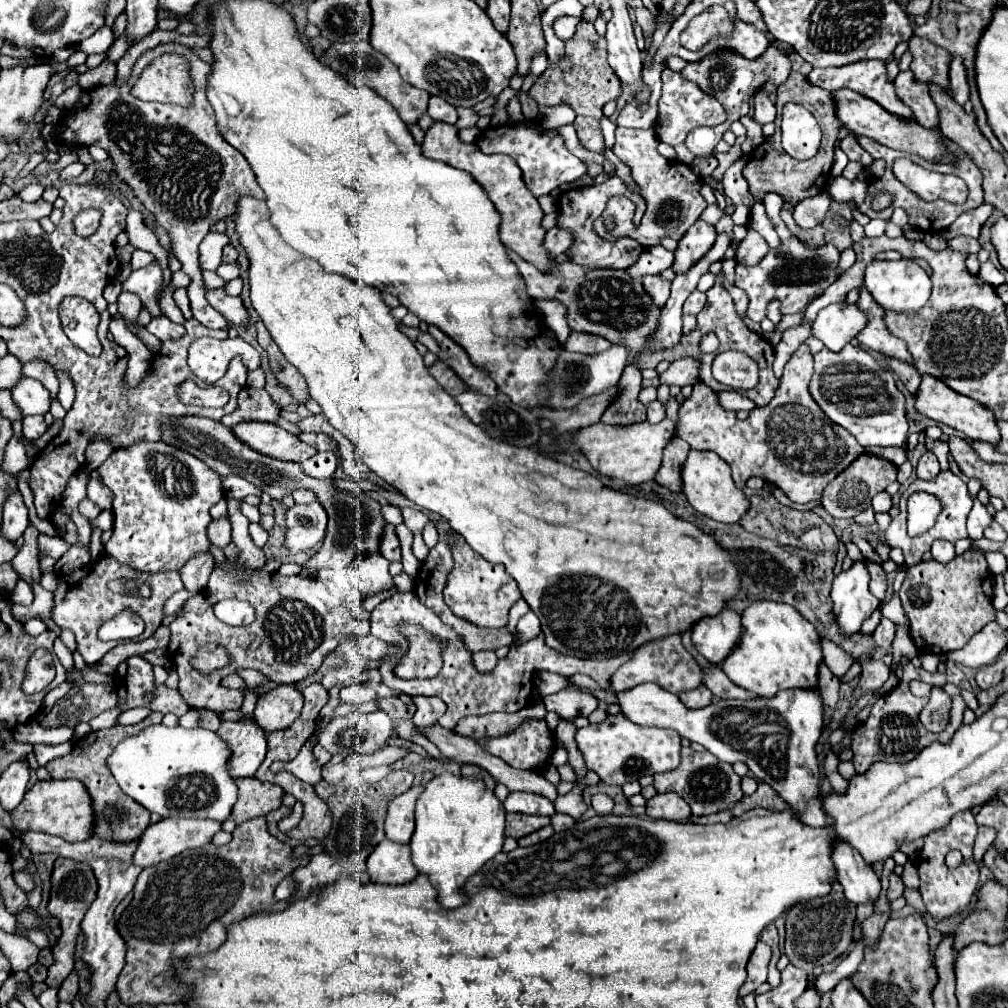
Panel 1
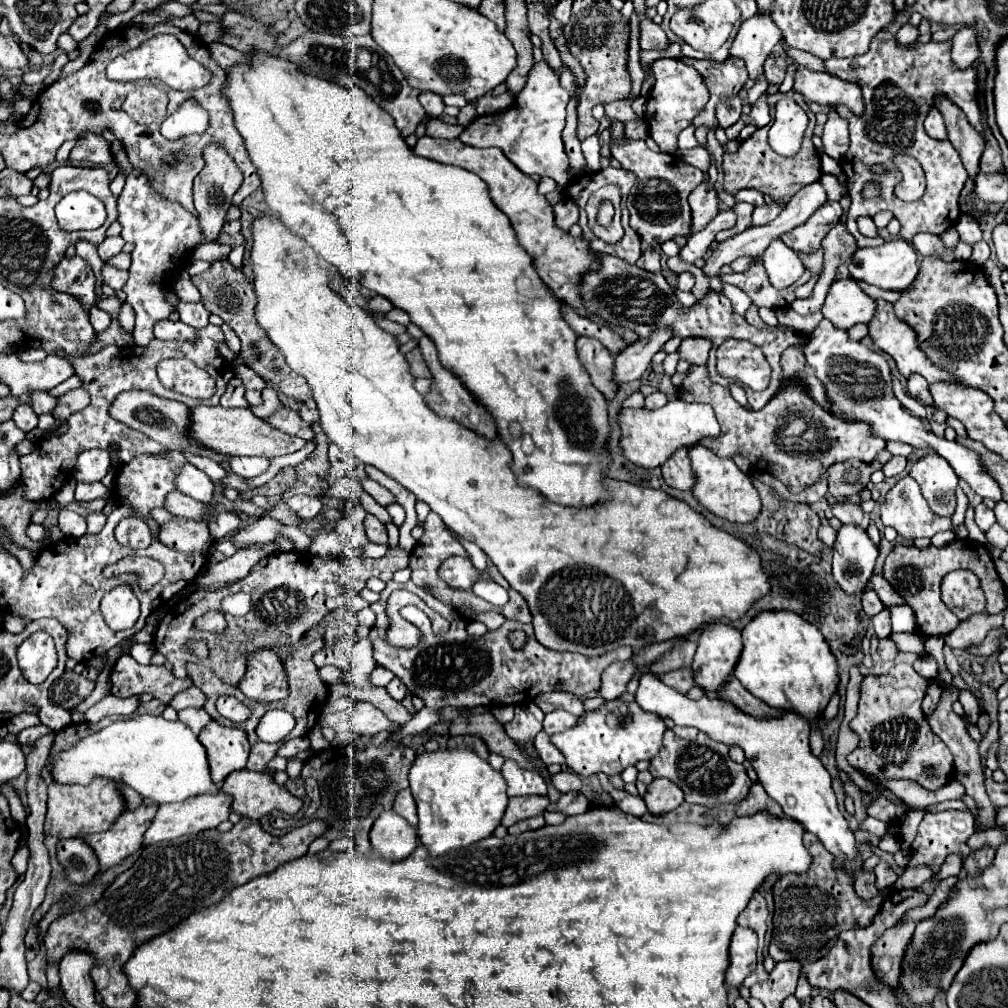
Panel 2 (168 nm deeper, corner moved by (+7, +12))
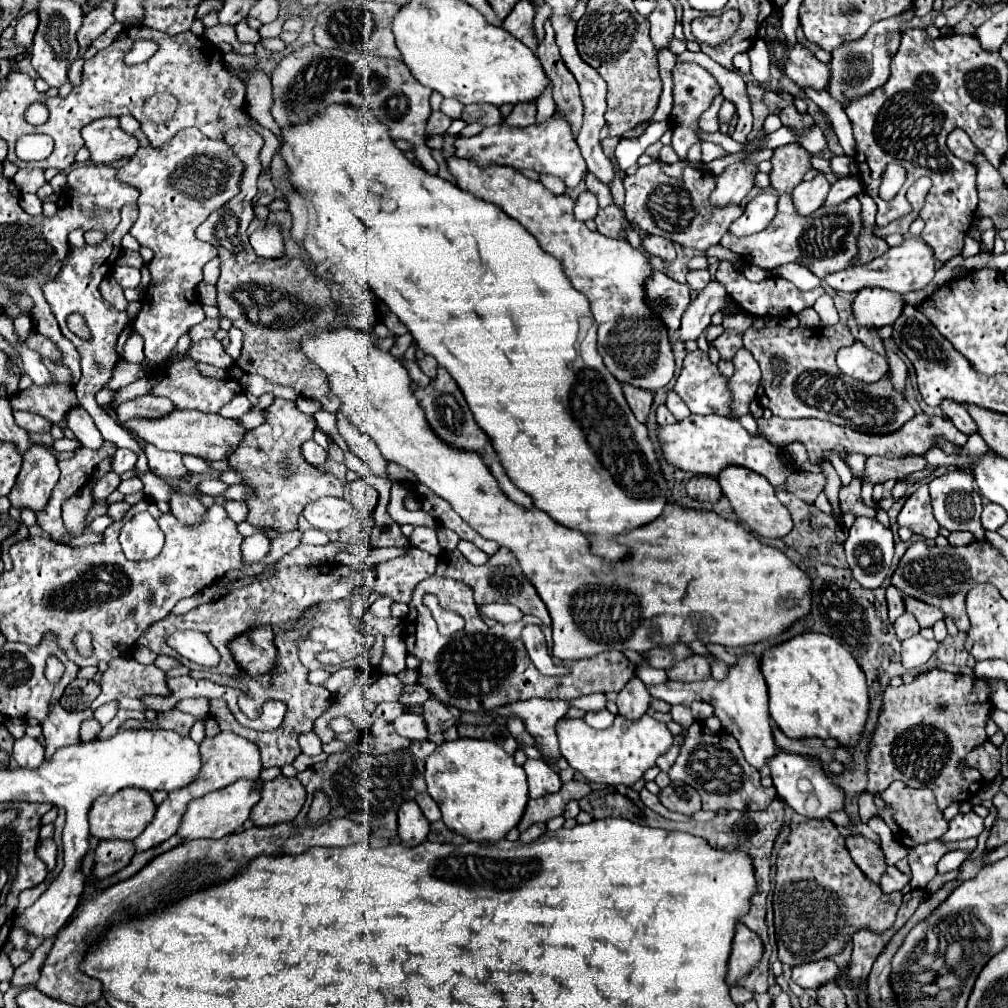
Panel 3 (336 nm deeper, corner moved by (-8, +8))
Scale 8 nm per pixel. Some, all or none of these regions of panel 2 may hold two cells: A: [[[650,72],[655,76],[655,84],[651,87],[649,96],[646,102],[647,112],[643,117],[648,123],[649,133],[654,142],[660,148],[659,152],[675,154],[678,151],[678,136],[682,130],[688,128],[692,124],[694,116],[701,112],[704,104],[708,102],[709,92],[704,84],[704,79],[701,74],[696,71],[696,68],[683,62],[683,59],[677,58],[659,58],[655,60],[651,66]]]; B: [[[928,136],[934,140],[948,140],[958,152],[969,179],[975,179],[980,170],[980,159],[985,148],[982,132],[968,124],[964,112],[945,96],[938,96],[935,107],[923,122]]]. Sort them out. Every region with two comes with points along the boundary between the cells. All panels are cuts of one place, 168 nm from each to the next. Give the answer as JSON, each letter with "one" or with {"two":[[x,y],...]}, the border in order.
{"A":"one","B":{"two":[[935,106],[943,118],[947,139]]}}

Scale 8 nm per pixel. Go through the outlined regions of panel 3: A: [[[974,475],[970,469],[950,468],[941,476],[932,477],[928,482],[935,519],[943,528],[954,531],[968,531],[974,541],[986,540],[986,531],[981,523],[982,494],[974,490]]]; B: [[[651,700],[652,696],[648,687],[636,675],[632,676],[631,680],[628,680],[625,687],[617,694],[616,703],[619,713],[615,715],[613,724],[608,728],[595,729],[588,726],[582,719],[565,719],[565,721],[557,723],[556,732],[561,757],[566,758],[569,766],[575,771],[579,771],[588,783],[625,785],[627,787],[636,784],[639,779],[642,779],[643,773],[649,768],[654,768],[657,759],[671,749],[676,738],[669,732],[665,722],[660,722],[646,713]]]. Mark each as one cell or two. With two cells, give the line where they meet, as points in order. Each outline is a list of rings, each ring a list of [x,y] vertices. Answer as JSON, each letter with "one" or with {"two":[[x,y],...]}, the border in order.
{"A":"one","B":{"two":[[645,713],[636,719],[630,719],[618,714]]}}

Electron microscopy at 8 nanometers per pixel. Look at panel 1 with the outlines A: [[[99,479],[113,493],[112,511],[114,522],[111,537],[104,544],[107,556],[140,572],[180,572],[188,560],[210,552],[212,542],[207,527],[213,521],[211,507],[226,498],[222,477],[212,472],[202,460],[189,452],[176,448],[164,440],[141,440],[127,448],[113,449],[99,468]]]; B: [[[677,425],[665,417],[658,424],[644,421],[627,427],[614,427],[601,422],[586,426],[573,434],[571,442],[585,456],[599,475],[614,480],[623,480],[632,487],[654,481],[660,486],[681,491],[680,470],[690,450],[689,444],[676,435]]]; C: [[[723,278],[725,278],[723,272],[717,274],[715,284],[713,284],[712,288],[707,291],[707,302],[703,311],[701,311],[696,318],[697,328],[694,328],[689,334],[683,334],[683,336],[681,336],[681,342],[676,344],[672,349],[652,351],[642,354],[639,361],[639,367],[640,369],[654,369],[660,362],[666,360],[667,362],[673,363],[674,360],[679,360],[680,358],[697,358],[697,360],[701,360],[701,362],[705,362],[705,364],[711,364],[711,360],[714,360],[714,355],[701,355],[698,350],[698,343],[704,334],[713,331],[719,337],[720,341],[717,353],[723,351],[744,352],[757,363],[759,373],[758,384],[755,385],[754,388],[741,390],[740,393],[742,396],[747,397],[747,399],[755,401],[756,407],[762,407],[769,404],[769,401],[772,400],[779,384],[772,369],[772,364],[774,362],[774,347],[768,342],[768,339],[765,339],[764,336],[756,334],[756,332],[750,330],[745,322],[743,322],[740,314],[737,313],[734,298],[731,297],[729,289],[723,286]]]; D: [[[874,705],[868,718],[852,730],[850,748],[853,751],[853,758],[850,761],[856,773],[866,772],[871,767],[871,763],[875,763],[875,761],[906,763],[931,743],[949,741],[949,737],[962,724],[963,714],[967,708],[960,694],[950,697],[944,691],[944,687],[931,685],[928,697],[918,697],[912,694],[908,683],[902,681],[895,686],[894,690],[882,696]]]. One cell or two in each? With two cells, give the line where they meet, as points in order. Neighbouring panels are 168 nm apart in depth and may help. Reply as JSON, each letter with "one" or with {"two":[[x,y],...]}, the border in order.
{"A":"one","B":{"two":[[675,435],[668,440],[662,450],[660,465],[653,476],[654,480]]},"C":"one","D":{"two":[[928,696],[928,701],[919,712],[919,721],[933,732],[945,727],[952,697]]}}

